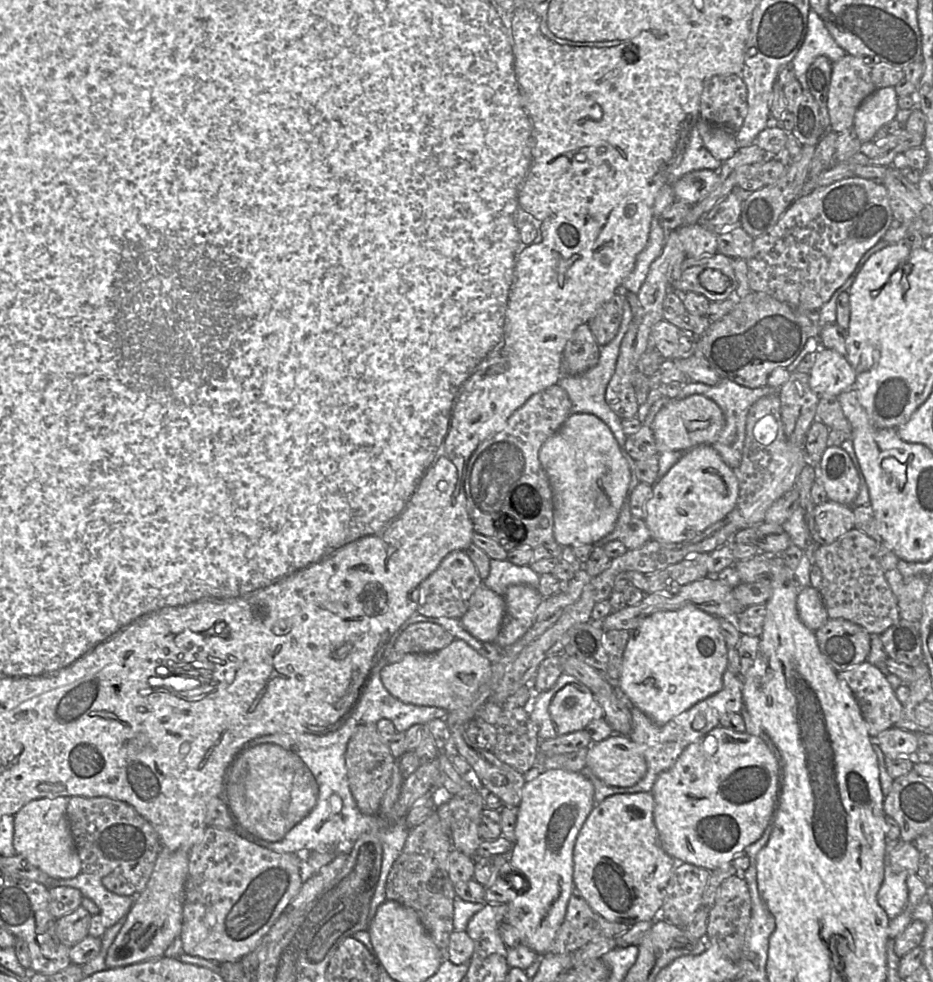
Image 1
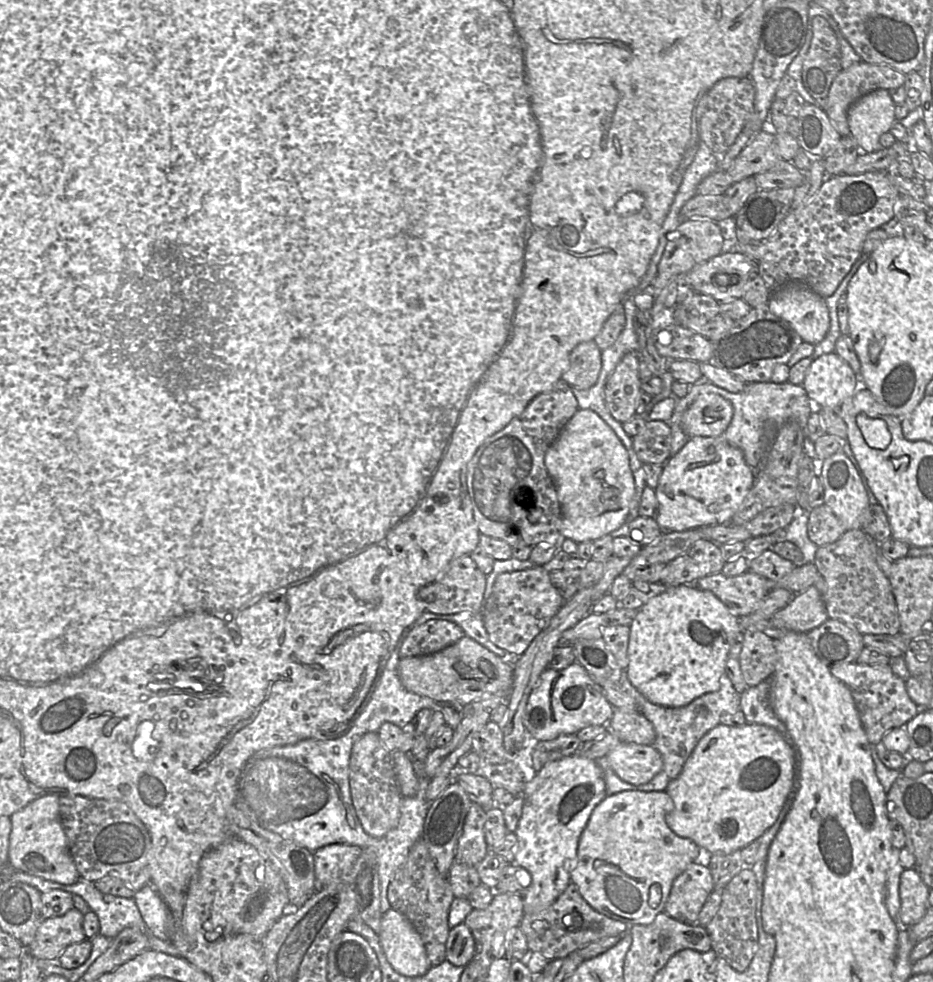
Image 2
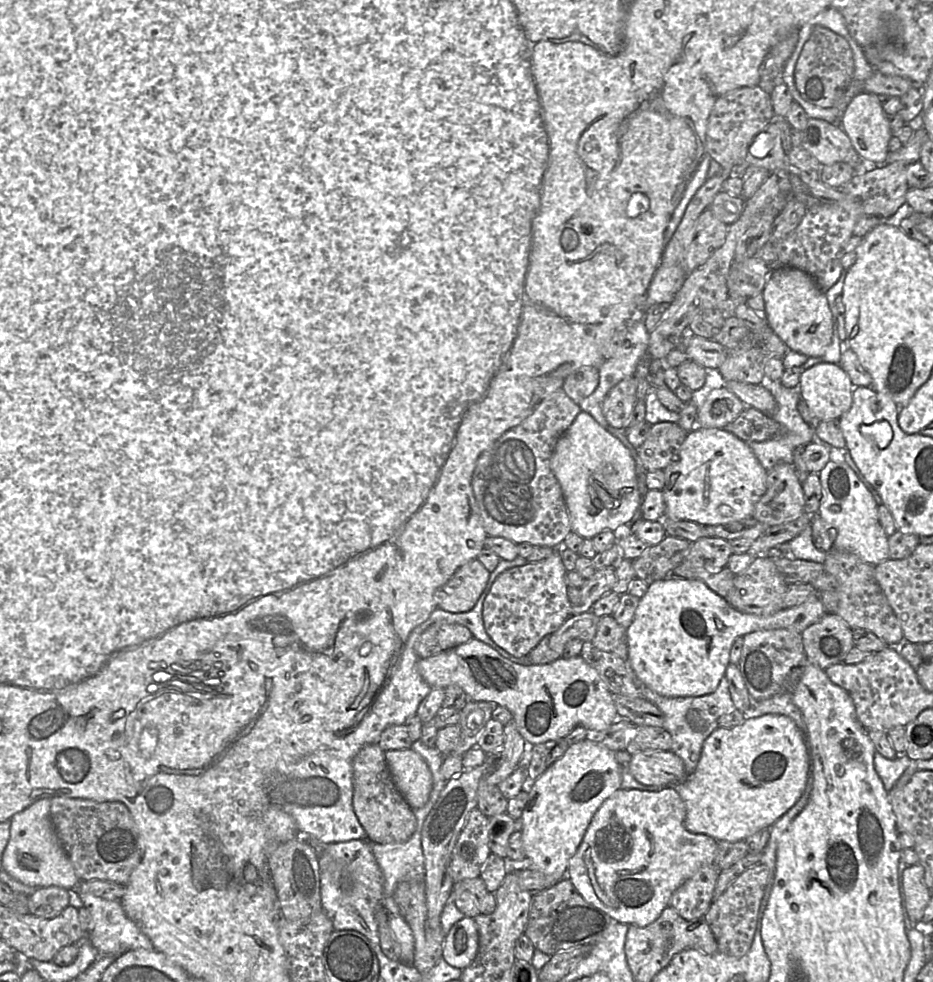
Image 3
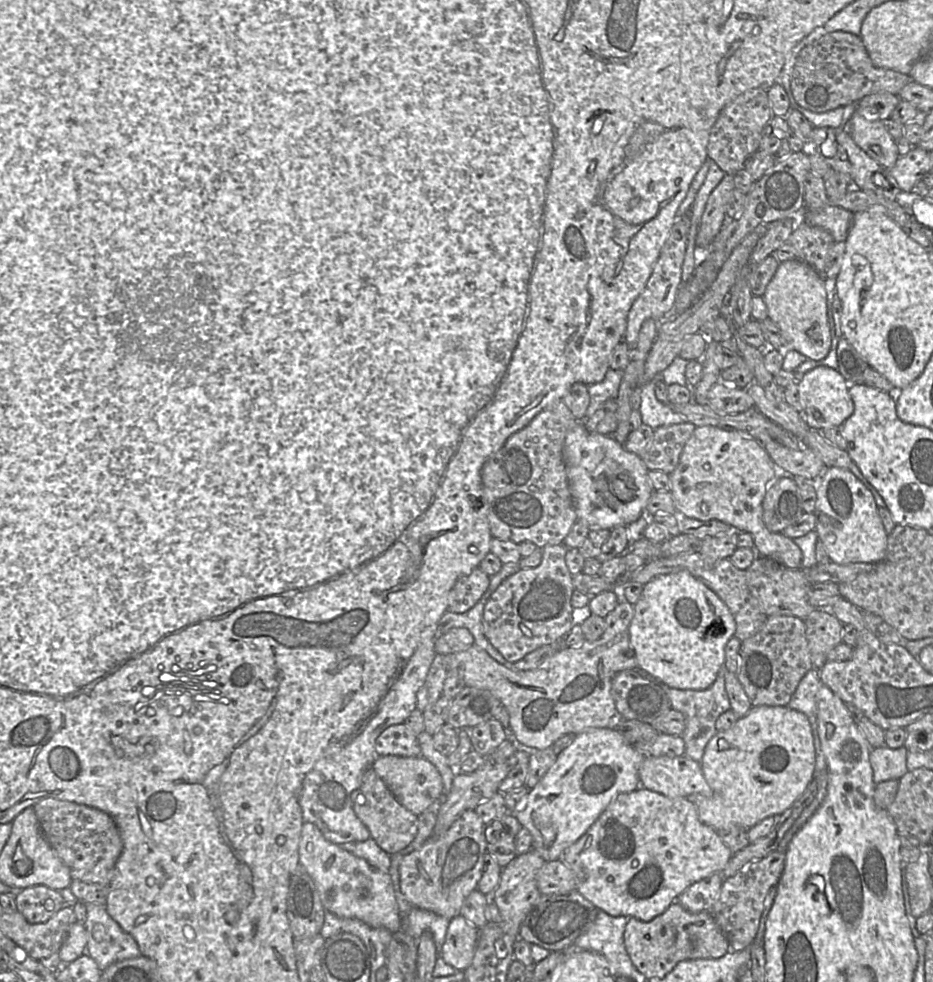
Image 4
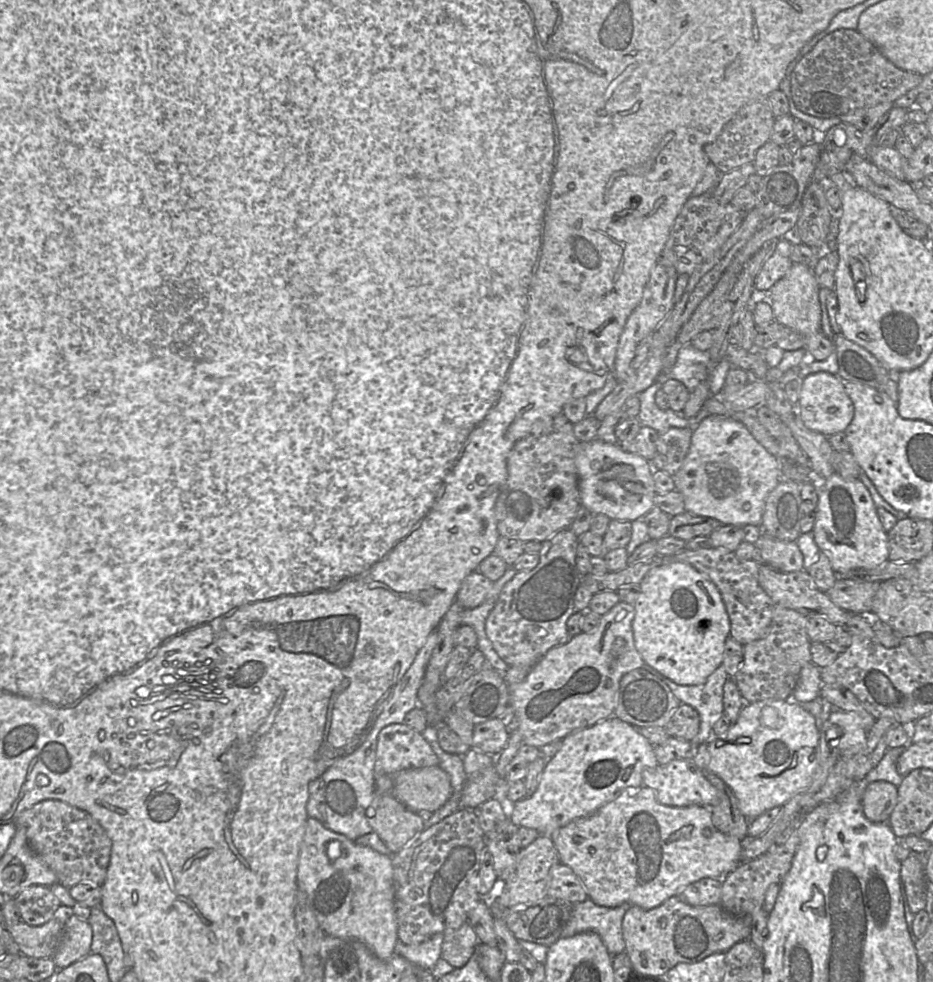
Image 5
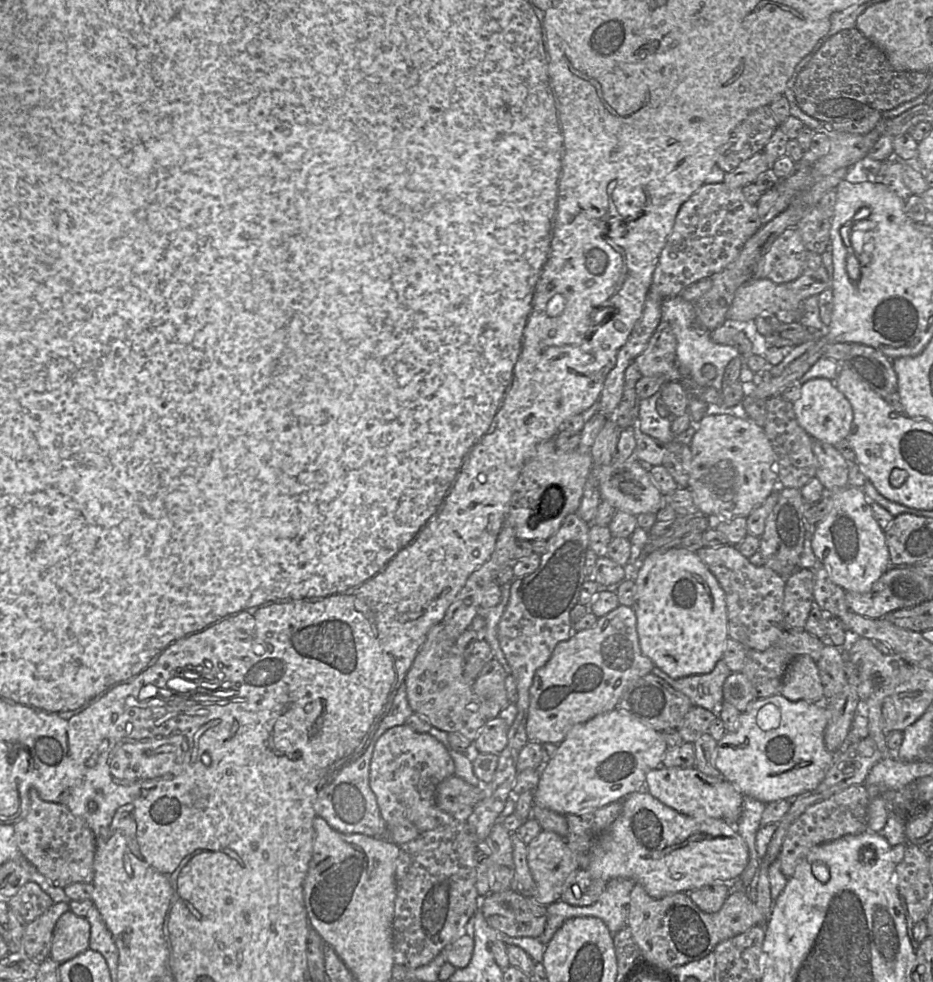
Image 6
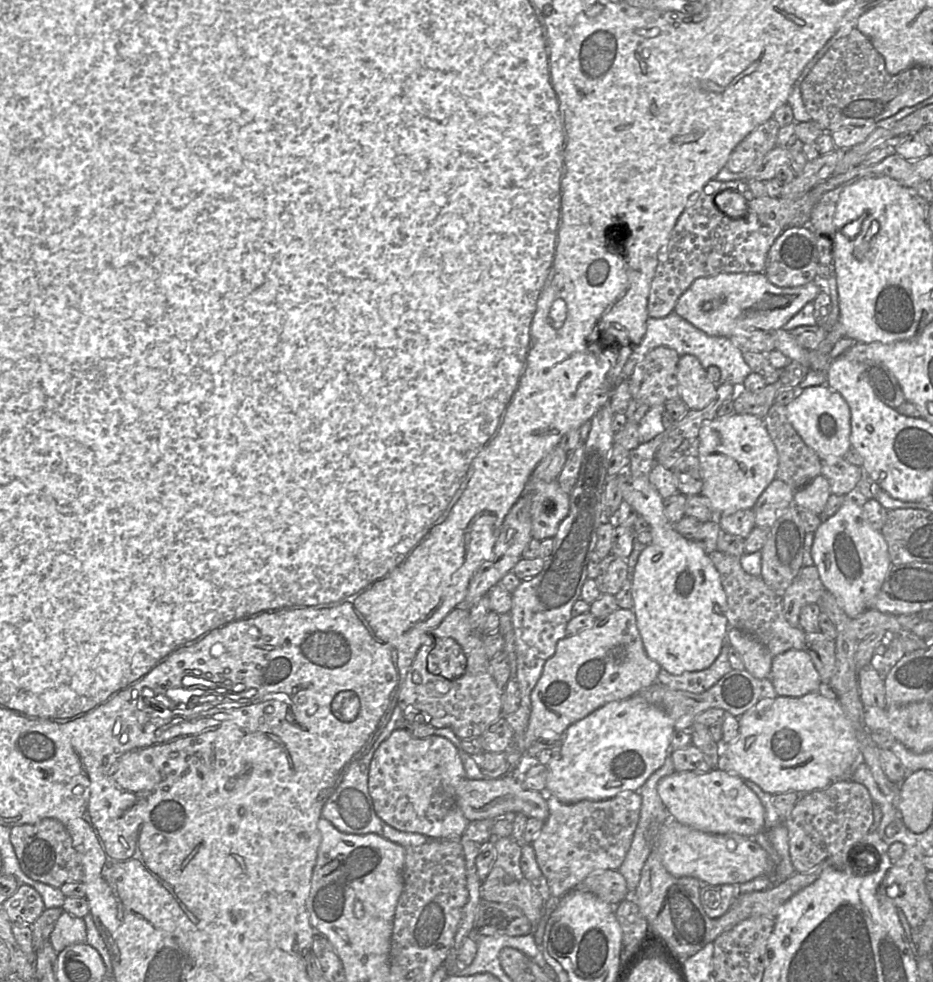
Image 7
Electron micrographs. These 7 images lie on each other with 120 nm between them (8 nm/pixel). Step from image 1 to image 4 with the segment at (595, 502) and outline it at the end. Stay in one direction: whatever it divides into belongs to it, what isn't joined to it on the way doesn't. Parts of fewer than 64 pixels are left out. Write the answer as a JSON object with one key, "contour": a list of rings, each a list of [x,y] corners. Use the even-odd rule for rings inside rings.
{"contour":[[[578,421],[565,438],[563,458],[577,518],[585,521],[589,530],[612,530],[617,526],[627,527],[646,513],[646,506],[654,491],[649,481],[649,470],[638,455],[626,450],[613,435],[590,432],[582,421]]]}

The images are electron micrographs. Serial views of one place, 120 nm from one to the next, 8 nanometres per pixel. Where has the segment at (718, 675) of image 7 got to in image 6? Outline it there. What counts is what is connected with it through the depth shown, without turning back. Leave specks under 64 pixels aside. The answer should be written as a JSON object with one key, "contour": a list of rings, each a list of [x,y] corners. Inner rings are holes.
{"contour":[[[723,658],[708,674],[691,675],[679,679],[671,678],[656,666],[651,673],[665,680],[674,689],[689,697],[693,706],[703,707],[719,717],[723,699],[723,684],[732,673]]]}

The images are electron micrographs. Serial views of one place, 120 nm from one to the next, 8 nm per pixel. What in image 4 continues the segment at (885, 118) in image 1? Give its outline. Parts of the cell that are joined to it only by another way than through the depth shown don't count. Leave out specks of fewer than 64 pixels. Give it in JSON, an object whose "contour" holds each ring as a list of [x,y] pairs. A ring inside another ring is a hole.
{"contour":[[[856,110],[842,129],[846,129],[853,141],[885,168],[892,168],[900,157],[894,139],[880,119],[867,120]]]}

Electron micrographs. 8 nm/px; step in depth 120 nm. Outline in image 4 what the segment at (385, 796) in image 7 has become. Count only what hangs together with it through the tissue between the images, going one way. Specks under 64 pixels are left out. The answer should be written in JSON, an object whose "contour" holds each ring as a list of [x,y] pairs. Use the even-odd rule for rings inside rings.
{"contour":[[[404,723],[386,728],[377,738],[375,748],[378,756],[421,756],[417,735]]]}

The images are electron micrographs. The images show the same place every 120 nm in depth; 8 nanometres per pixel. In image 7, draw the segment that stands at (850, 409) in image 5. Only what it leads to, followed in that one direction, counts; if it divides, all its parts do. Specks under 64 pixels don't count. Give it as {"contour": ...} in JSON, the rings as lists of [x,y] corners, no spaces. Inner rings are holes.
{"contour":[[[827,385],[804,388],[788,405],[787,418],[804,443],[824,461],[828,456],[844,457],[851,448],[851,413],[843,397]]]}

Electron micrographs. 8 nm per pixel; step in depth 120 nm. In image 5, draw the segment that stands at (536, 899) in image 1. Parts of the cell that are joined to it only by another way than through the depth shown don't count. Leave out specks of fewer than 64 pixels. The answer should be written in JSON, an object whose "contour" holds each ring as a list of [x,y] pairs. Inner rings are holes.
{"contour":[[[611,716],[597,724],[573,732],[562,740],[560,750],[545,766],[540,783],[531,797],[524,797],[514,803],[510,817],[518,827],[533,828],[539,835],[551,838],[551,834],[573,820],[588,816],[603,805],[615,800],[628,787],[643,786],[644,768],[656,767],[658,761],[654,746],[631,724]]]}

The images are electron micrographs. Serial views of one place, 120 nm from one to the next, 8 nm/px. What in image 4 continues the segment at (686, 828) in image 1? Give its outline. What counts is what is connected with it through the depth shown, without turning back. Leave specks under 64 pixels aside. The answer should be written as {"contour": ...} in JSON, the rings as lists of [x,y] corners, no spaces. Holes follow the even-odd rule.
{"contour":[[[752,706],[749,712],[745,716],[738,718],[731,728],[726,731],[718,731],[709,740],[705,747],[700,765],[704,778],[712,789],[712,795],[706,797],[701,794],[692,794],[686,797],[695,804],[699,820],[715,830],[730,829],[732,827],[745,827],[749,829],[768,816],[782,814],[804,793],[805,789],[812,781],[815,769],[815,747],[810,722],[804,713],[787,706]]]}

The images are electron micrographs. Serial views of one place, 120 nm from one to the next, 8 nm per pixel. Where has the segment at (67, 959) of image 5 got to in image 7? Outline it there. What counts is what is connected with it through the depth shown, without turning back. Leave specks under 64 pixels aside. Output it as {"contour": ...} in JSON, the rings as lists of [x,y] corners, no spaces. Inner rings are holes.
{"contour":[[[63,911],[50,934],[50,943],[57,954],[68,946],[86,943],[86,926],[83,918]]]}

